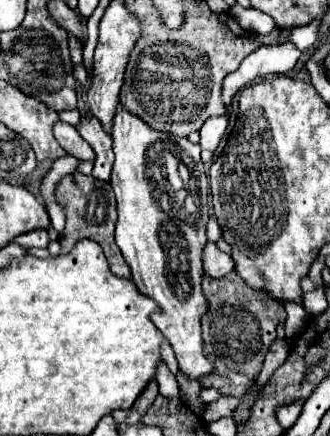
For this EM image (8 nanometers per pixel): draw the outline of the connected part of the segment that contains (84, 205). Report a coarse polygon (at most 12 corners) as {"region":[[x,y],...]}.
{"region":[[74,171],[56,197],[66,209],[58,239],[68,253],[82,239],[104,249],[110,271],[130,279],[114,243],[110,183]]}

